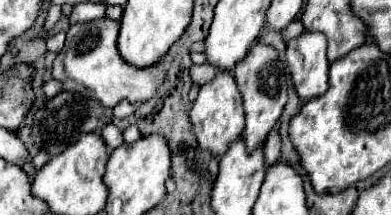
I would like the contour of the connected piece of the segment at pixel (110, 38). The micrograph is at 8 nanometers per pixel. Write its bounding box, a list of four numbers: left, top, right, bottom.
[53,18,165,108]

